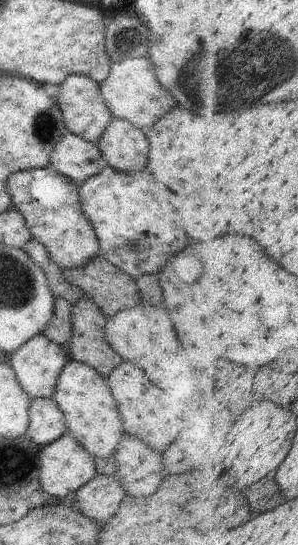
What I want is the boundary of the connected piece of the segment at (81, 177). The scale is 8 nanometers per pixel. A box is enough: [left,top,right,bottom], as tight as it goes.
[50,132,105,184]

